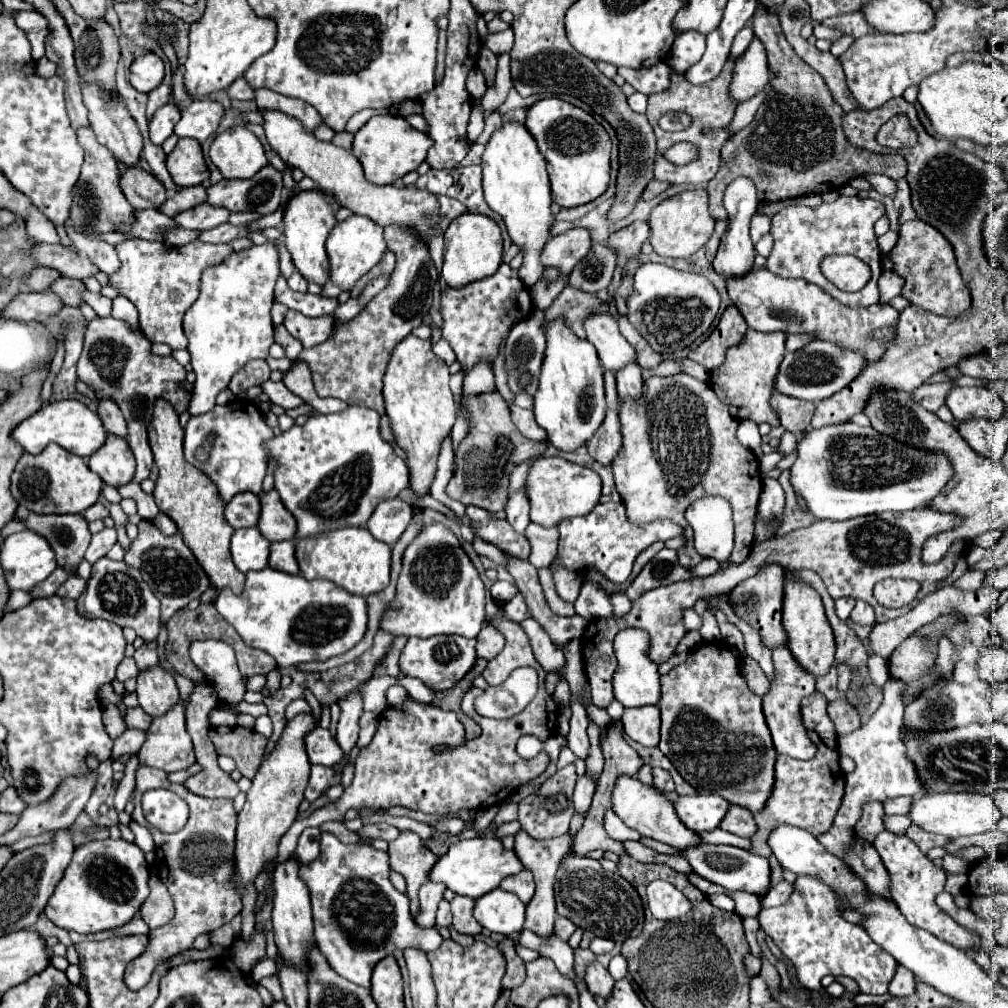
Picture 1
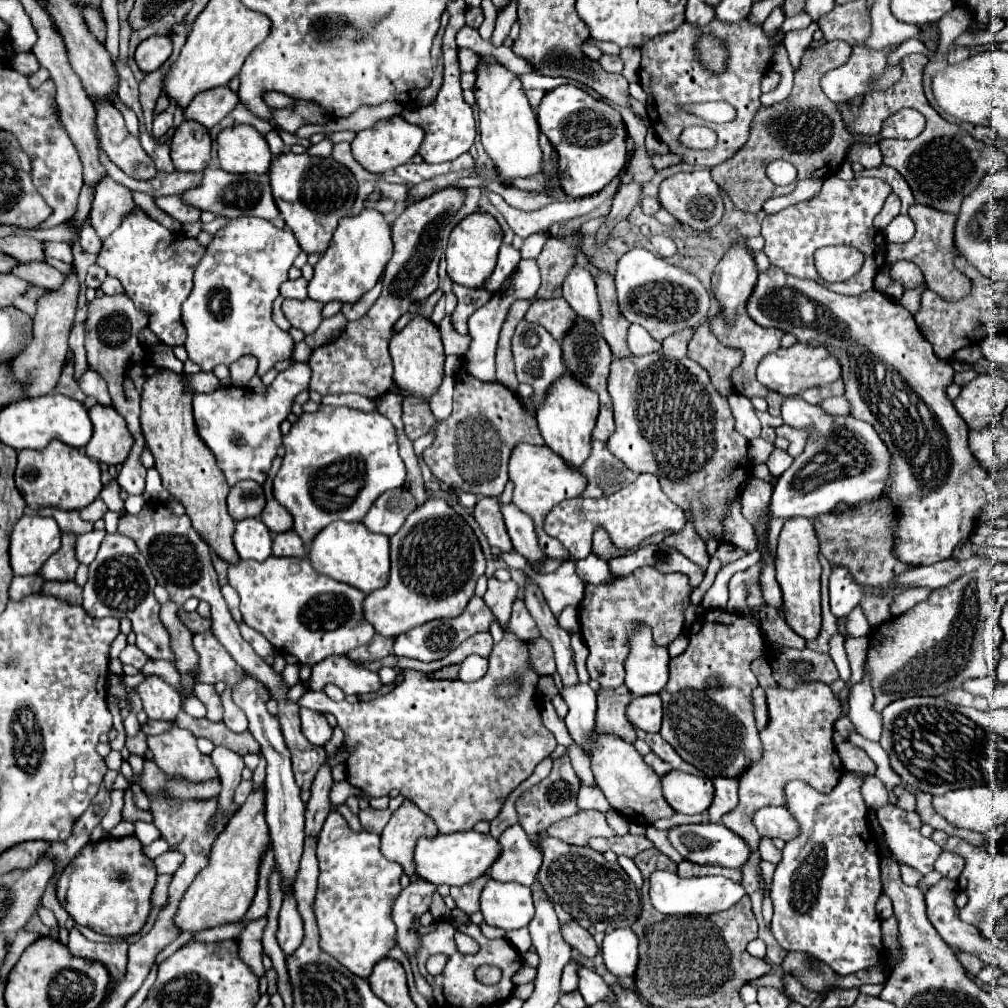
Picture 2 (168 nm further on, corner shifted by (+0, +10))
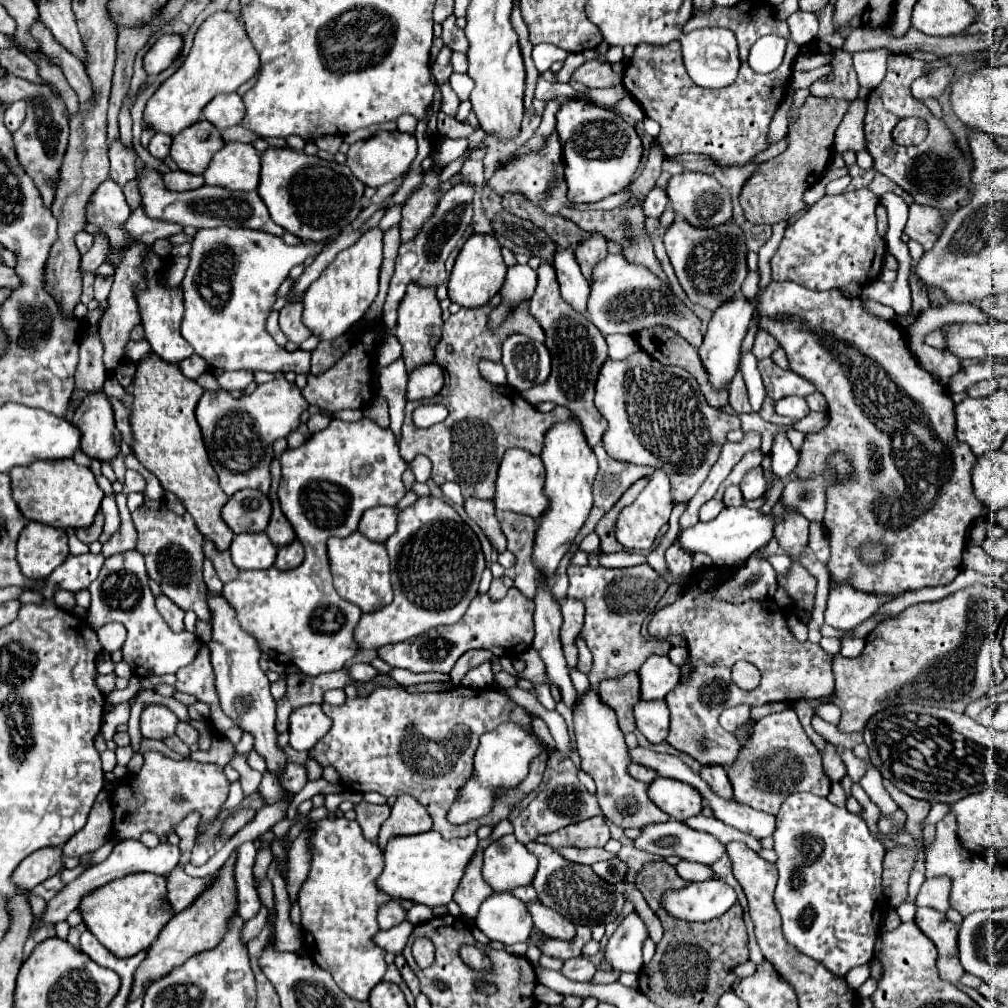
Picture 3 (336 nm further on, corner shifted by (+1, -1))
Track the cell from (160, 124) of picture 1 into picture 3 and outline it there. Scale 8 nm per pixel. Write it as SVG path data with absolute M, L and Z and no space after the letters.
M157 132L157 134L151 138L151 142L149 142L149 152L151 152L151 156L161 158L161 160L169 154L169 148L171 148L171 136L161 134L161 132Z

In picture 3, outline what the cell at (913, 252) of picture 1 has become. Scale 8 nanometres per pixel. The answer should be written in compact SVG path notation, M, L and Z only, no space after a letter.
M921 204L909 206L909 220L905 224L905 234L911 240L919 242L925 248L925 252L933 248L943 228L945 228L945 220L937 208L921 206Z

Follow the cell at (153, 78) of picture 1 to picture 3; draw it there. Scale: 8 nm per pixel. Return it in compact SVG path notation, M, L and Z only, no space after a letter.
M163 34L151 48L149 52L143 56L143 70L149 76L155 76L159 72L163 72L165 68L169 68L169 64L175 60L175 56L179 54L183 46L181 36L177 34Z

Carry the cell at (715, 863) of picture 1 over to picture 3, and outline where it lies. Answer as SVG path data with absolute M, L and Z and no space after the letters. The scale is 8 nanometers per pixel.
M669 820L663 824L649 824L641 828L635 846L657 856L679 856L681 860L715 864L725 854L725 846L707 832L697 832L683 822Z

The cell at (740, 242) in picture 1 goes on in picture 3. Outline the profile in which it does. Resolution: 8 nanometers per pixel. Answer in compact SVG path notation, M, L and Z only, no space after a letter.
M739 296L739 298L733 298L729 302L723 302L711 316L709 320L709 326L707 326L707 332L705 332L705 338L703 338L703 344L699 346L699 356L701 356L701 362L705 366L705 370L709 372L709 380L715 388L723 388L725 384L729 384L735 376L735 370L737 370L737 364L739 364L739 350L741 350L741 342L749 330L749 324L753 320L753 314L755 314L755 306L751 300Z

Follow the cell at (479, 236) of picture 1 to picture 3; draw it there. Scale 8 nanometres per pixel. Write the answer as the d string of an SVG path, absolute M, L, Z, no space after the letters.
M471 234L463 248L457 254L455 266L451 270L447 288L451 302L457 302L463 308L485 306L491 296L495 296L505 280L507 266L501 258L501 246L493 234Z

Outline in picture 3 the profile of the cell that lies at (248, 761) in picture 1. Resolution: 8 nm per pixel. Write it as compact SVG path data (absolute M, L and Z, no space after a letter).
M179 722L177 724L177 732L175 732L187 746L193 746L193 744L197 744L199 742L199 732L193 728L193 726L189 726L189 724L185 724L185 722Z

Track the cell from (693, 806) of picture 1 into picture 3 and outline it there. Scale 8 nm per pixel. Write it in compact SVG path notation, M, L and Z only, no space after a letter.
M655 778L649 784L649 798L671 818L685 822L691 816L701 814L703 798L689 784L683 784L673 778Z

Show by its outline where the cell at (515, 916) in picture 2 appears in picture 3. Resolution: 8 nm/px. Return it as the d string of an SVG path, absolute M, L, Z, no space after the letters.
M493 892L479 908L477 928L501 944L527 942L533 932L533 920L527 906L511 892Z

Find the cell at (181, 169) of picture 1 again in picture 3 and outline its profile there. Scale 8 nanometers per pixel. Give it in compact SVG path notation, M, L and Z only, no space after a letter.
M199 120L179 132L171 144L171 158L187 174L203 174L213 154L223 148L221 132L207 120Z

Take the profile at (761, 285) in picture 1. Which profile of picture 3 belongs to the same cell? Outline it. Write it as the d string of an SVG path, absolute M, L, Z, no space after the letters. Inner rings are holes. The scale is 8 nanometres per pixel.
M773 280L755 296L755 304L759 328L779 340L787 352L791 370L811 380L829 402L829 424L819 434L805 434L793 474L809 478L821 472L827 456L835 450L847 452L857 472L857 482L837 482L827 490L823 526L829 532L831 544L831 578L865 592L907 592L953 582L961 572L965 530L985 514L985 504L973 494L971 486L969 470L977 456L969 446L957 442L953 434L955 404L947 388L937 384L929 370L915 360L899 326L867 312L861 298L847 298L841 290L813 292L795 282ZM865 542L883 542L885 562L865 566L857 558L857 546Z

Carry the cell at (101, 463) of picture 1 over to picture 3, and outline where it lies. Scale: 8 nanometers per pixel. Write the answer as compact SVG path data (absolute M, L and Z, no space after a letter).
M103 392L87 394L81 406L75 410L75 416L71 422L81 430L81 450L89 458L95 458L99 462L113 462L113 458L119 454L119 448L121 448L121 432L115 426L111 404Z

